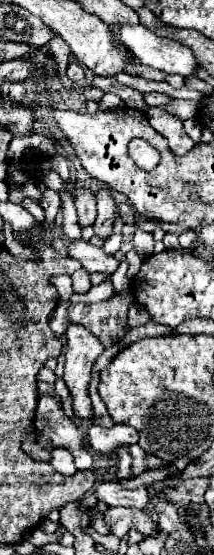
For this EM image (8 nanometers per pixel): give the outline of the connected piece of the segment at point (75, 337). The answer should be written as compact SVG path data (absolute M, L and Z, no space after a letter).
M71 323L65 331L65 373L63 381L73 393L73 409L79 419L91 419L91 399L87 393L95 359L103 353L99 339L83 325Z

